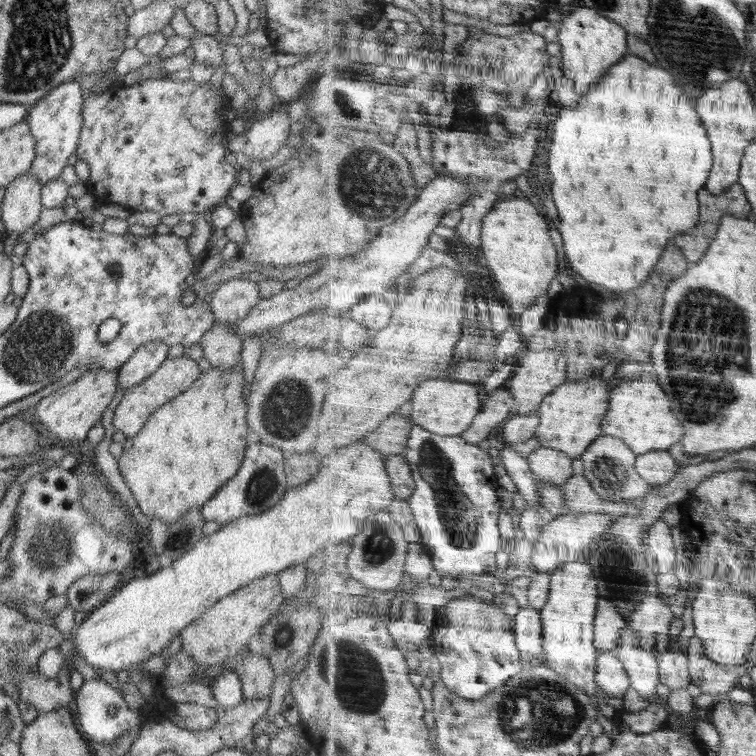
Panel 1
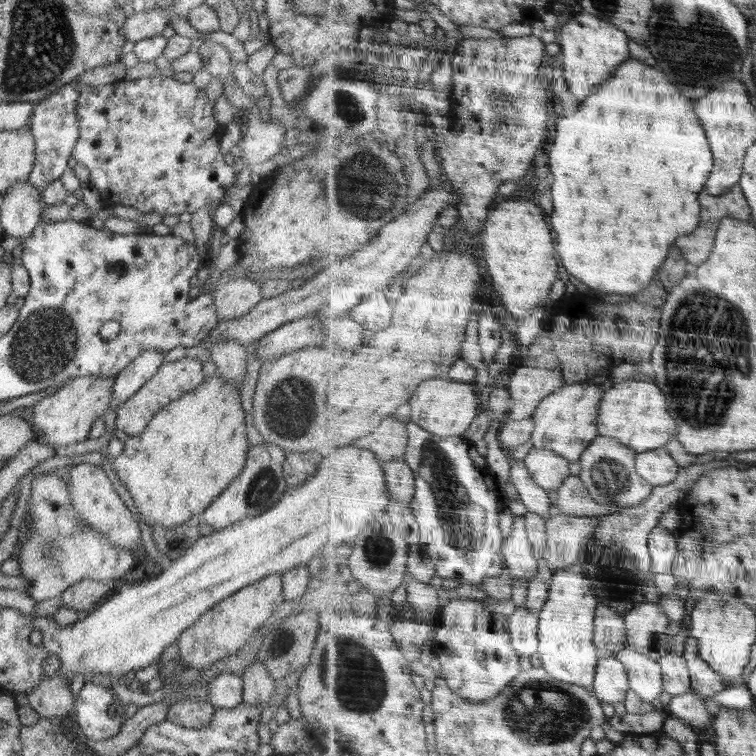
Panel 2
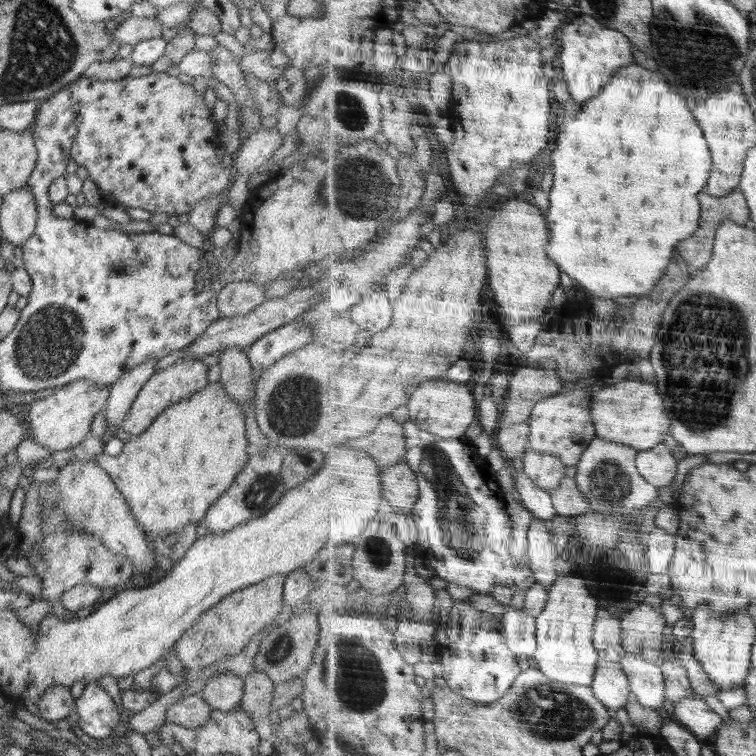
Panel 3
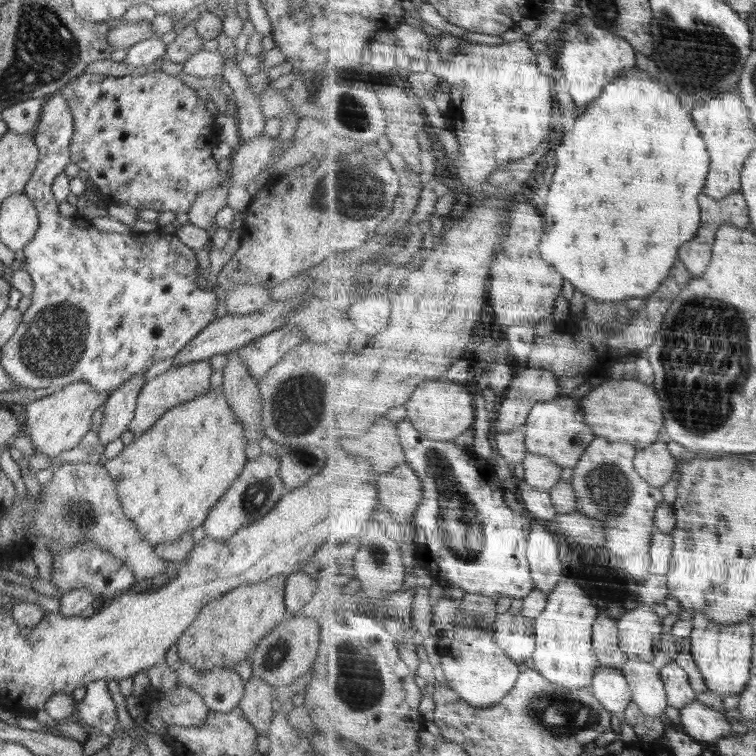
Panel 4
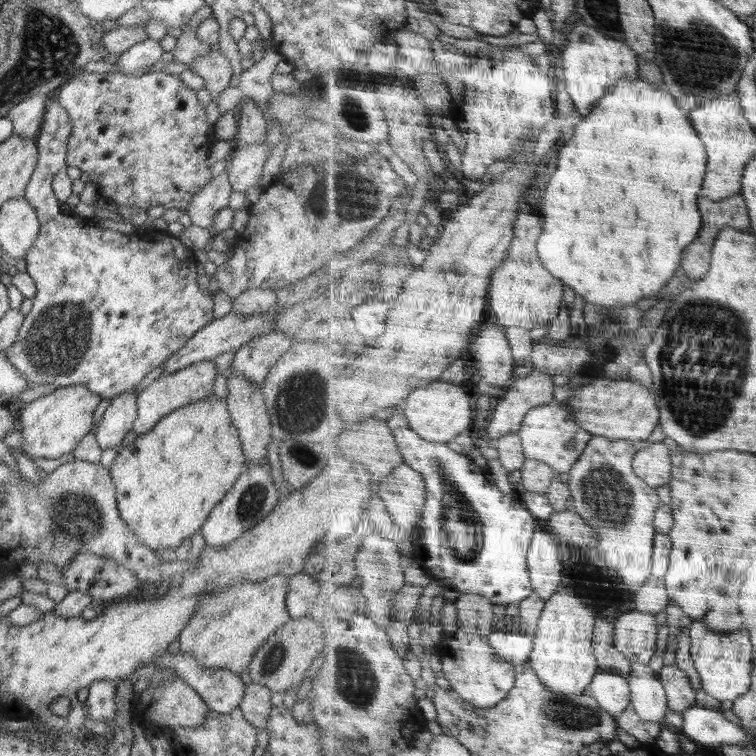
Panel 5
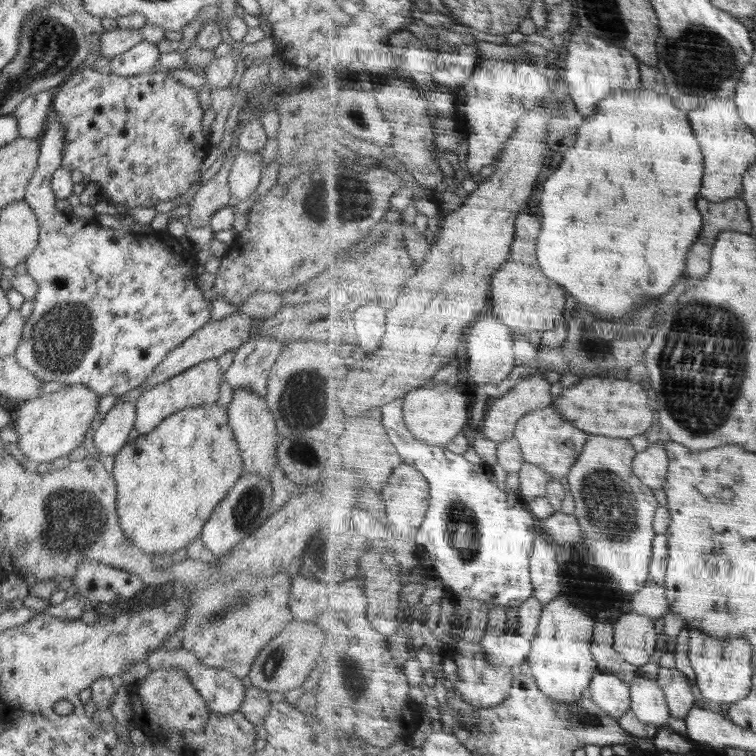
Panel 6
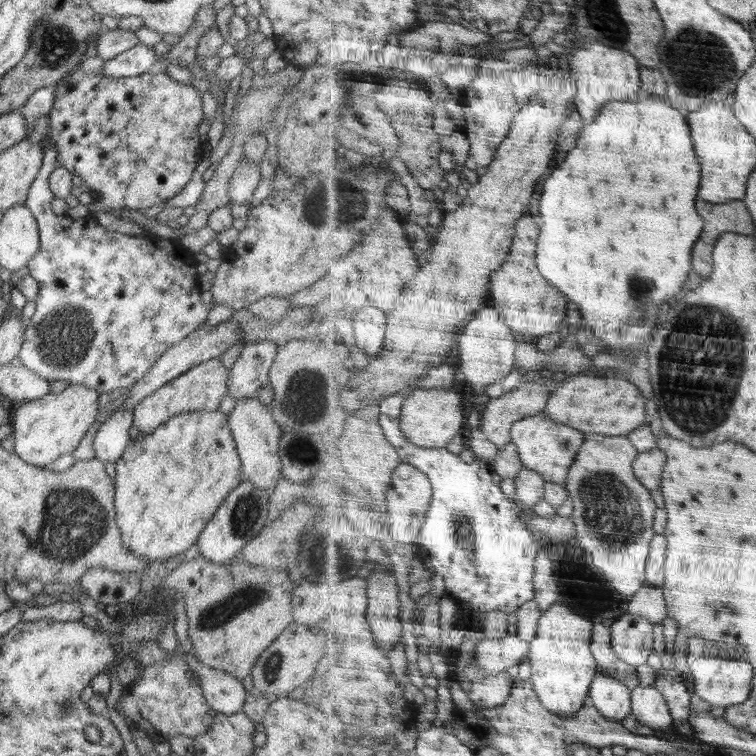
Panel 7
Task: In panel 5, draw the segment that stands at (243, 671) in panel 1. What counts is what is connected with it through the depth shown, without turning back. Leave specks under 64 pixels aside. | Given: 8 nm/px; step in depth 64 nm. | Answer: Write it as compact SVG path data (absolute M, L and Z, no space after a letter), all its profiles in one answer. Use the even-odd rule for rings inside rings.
M258 683L245 685L245 693L240 701L239 709L243 717L255 726L256 729L265 729L271 713L272 691L267 686Z

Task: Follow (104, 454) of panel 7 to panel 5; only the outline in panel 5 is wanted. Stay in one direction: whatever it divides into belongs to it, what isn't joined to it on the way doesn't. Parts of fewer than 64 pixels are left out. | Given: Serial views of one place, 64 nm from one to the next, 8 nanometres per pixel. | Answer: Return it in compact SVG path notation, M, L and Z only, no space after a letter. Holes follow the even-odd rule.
M133 390L110 399L111 403L94 430L102 451L123 445L122 440L126 433L130 432L137 417L137 396Z

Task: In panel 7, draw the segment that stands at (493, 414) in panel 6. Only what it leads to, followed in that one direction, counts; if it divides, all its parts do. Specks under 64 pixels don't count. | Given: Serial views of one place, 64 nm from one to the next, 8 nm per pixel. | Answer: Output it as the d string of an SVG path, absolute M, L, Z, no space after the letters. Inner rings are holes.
M543 382L521 384L510 393L492 399L483 406L481 426L500 450L514 442L512 429L524 418L544 413L551 392Z

